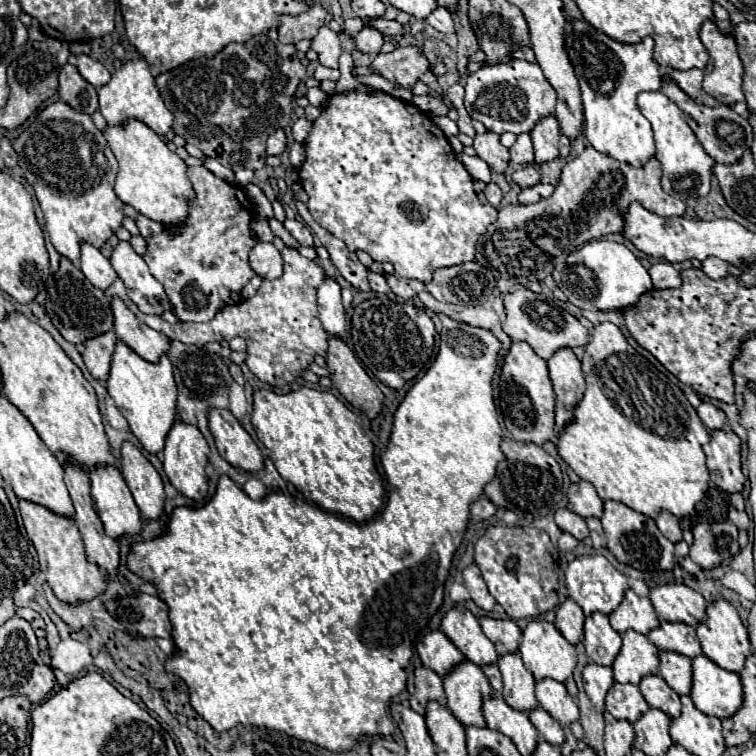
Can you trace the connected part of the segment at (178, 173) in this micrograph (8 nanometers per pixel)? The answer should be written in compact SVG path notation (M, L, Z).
M132 119L128 125L106 127L104 137L120 163L114 185L118 199L164 227L180 227L186 221L190 203L194 199L194 187L186 175L186 163L168 149L160 135L136 119Z

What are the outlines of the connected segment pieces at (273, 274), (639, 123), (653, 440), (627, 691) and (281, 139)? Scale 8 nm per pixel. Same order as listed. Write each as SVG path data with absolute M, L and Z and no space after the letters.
M256 243L250 251L250 265L262 279L278 279L282 275L282 257L272 243Z
M584 19L572 21L570 27L566 27L566 51L582 91L586 139L598 153L610 155L632 167L642 167L656 153L650 121L636 105L638 93L658 91L662 87L660 65L654 61L652 49L652 37L644 37L636 45L624 45L596 31Z
M598 323L592 339L586 345L582 359L586 373L586 393L574 409L574 421L564 427L556 439L558 455L574 469L574 473L592 483L602 499L614 499L630 509L656 519L660 511L670 511L676 517L692 517L696 503L708 491L708 469L702 443L710 441L710 431L698 419L694 407L678 387L678 379L650 353L640 355L622 331L612 323Z
M614 683L606 695L606 711L620 721L636 723L648 709L646 699L636 685Z
M278 129L274 135L268 137L268 155L282 155L286 149L286 135L282 129Z

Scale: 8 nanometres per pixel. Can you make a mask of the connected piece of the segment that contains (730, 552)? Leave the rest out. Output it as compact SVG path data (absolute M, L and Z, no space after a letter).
M698 523L694 529L694 545L690 547L690 557L702 569L714 569L716 565L726 565L740 551L738 529L734 523Z

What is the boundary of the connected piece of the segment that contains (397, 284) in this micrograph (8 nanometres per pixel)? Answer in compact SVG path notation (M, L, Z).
M386 275L386 279L388 279L388 285L390 285L390 289L398 295L398 297L402 297L402 299L416 299L416 291L408 285L408 279L404 279L404 277L398 277L398 275Z

